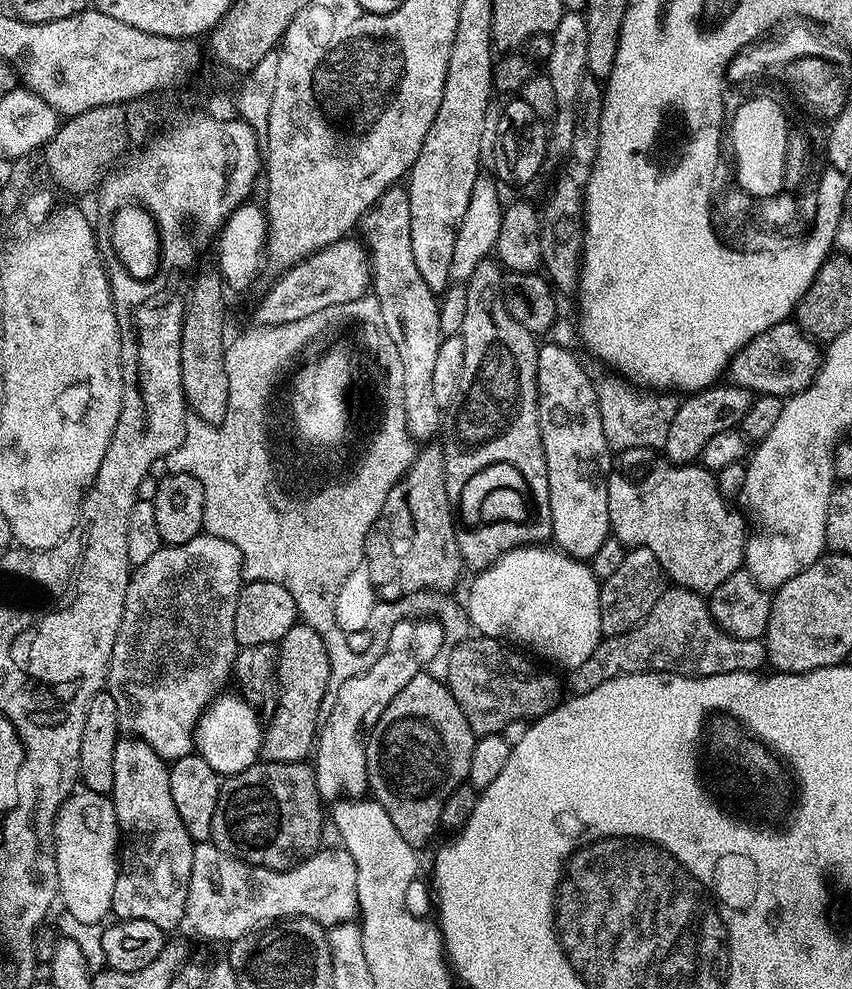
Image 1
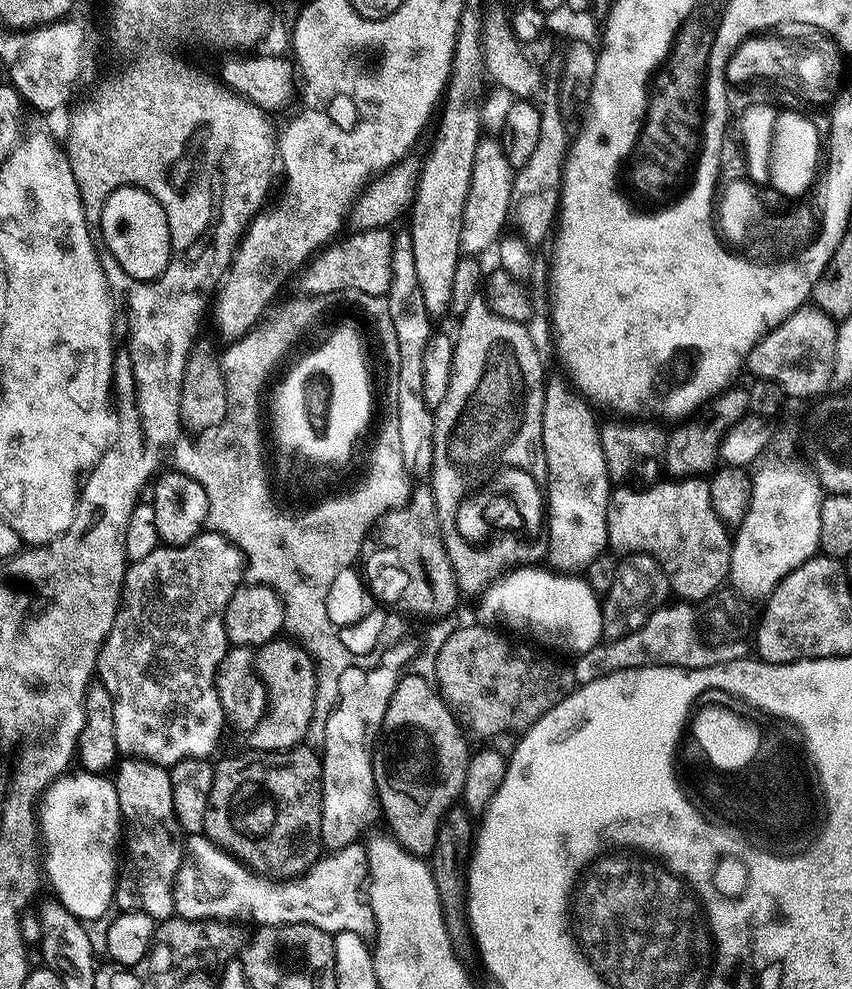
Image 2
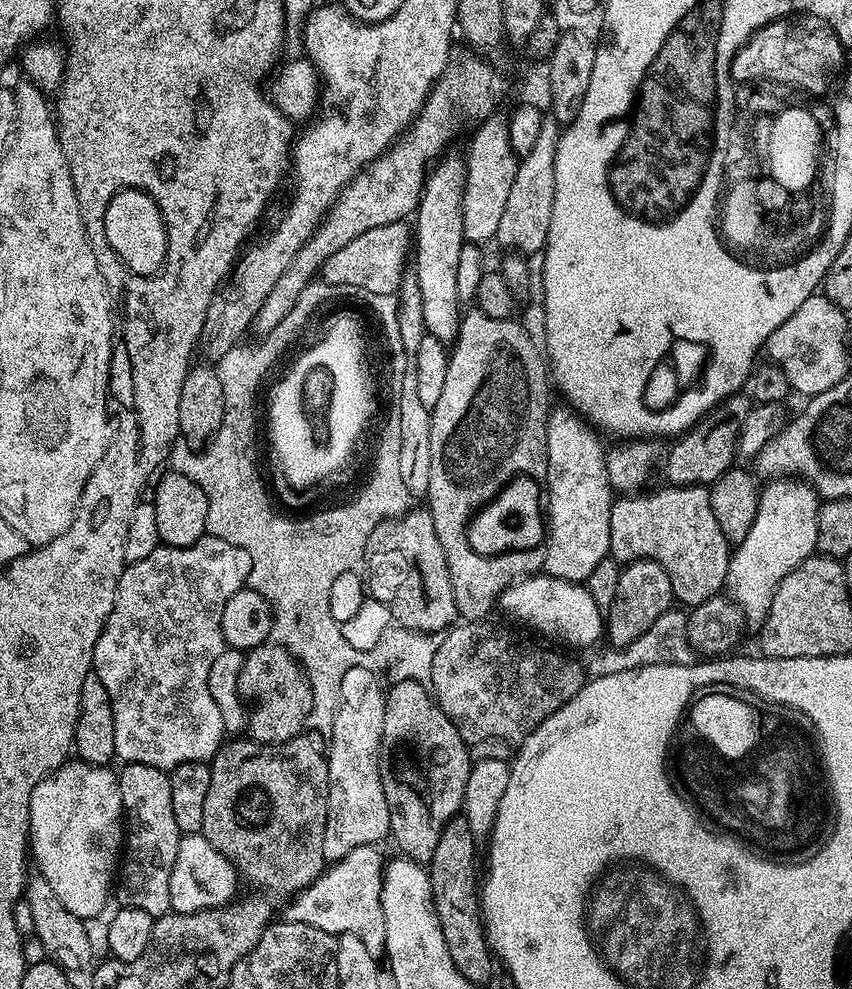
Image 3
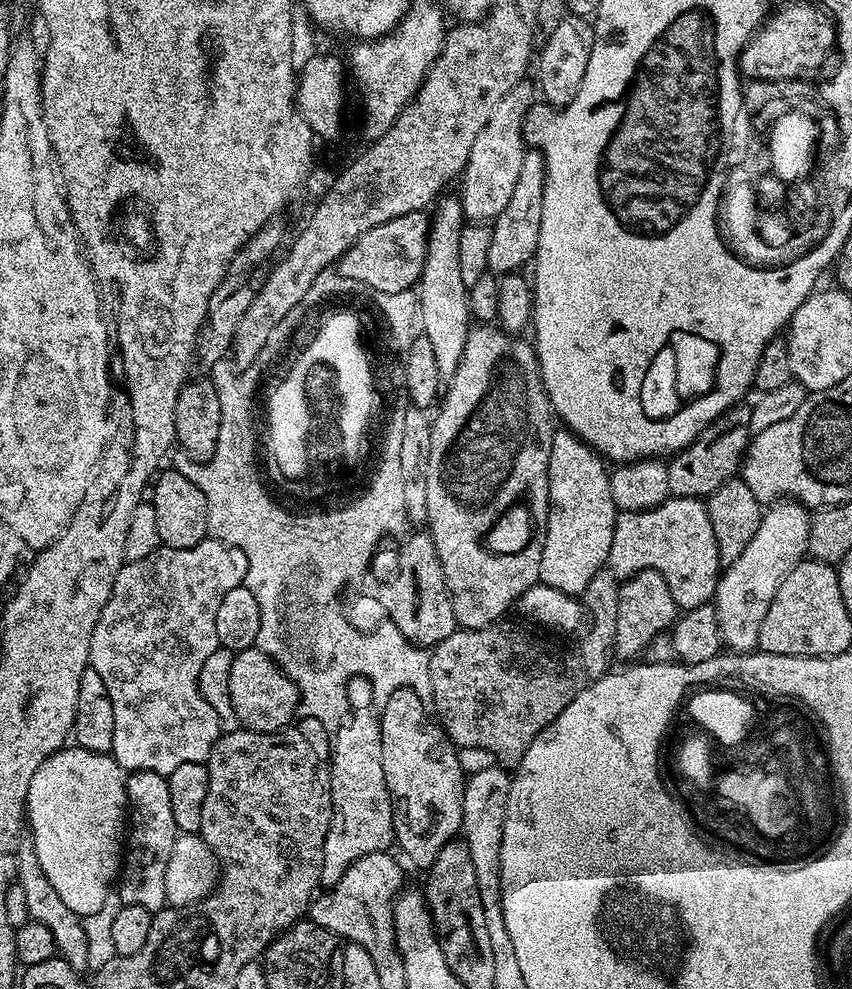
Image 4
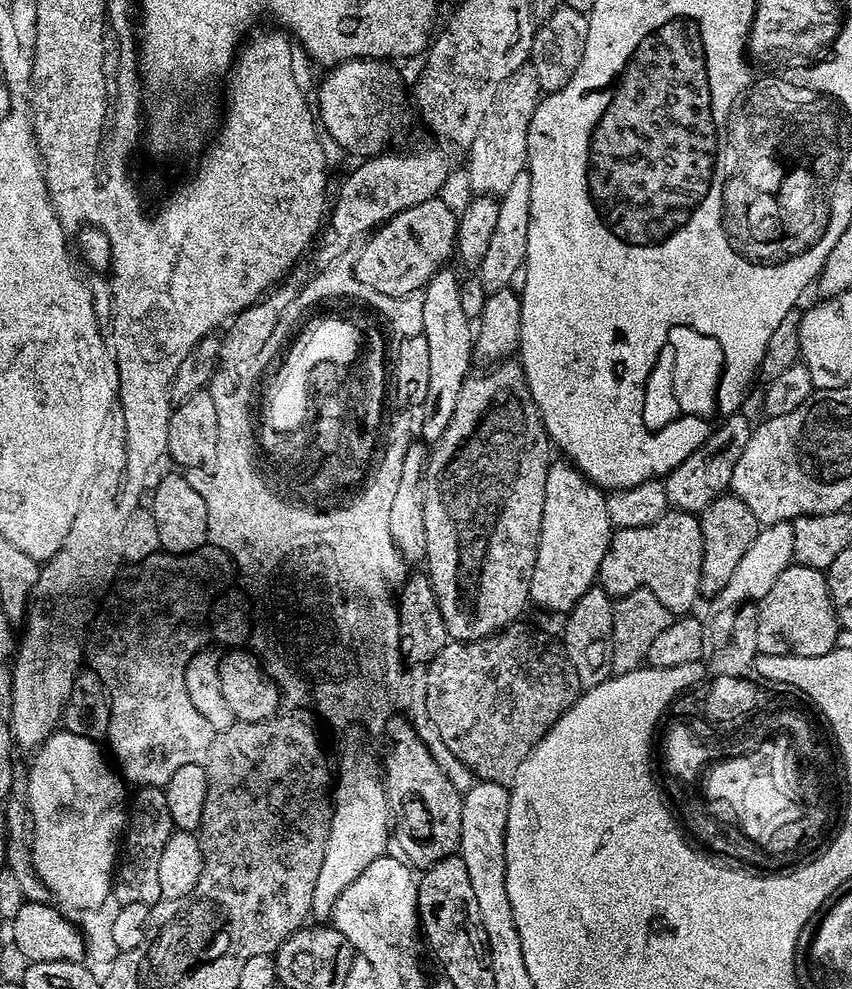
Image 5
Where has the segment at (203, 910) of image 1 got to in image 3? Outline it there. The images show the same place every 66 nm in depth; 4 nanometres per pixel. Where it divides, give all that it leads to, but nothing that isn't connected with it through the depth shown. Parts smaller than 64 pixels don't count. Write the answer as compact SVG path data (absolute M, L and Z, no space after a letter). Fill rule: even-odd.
M203 834L181 835L178 858L170 870L170 909L180 914L194 914L207 908L223 908L237 895L238 873ZM367 844L350 850L346 858L325 867L318 879L287 905L287 919L318 926L318 930L333 934L354 934L362 938L362 943L372 956L383 957L386 922L382 914L382 886L386 860L380 857L380 850L379 847Z

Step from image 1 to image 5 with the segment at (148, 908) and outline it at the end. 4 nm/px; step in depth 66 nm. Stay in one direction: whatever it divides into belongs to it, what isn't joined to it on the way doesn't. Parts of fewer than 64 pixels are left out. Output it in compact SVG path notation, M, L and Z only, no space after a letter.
M140 786L130 796L130 823L122 840L122 851L118 856L118 867L114 872L111 895L119 904L142 902L156 904L161 900L162 886L158 883L158 861L162 850L174 831L170 810L166 807L166 794L160 786Z

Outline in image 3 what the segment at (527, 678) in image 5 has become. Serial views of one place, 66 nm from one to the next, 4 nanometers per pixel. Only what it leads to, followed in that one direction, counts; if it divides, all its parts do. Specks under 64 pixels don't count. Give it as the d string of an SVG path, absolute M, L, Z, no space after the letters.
M460 622L443 633L441 642L432 652L433 668L430 691L440 708L454 722L458 734L469 745L486 738L498 738L509 746L519 746L527 736L542 726L586 683L586 668L572 656L563 656L555 647L543 648L508 628L489 622Z

